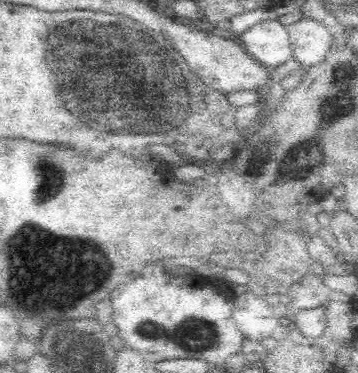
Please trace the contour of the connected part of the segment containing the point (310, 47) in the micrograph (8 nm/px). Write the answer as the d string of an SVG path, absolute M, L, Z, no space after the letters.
M304 17L286 27L292 45L292 58L302 65L302 70L319 64L325 58L331 43L328 27Z

